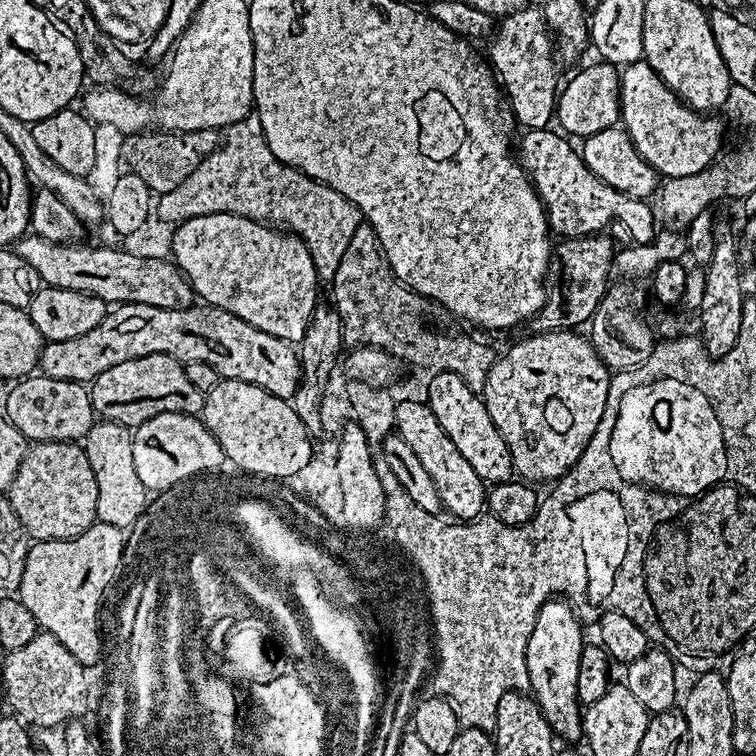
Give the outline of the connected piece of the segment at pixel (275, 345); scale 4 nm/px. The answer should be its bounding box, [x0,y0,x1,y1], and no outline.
[38,302,300,401]

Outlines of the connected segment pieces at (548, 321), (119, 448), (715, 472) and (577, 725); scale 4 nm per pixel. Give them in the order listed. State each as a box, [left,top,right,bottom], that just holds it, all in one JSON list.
[[530,234,614,333],[82,419,149,530],[607,384,729,498],[526,598,586,742]]

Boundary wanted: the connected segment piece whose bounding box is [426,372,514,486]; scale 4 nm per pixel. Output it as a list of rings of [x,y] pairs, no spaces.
[[[439,372],[427,382],[429,384],[426,402],[438,418],[438,426],[442,426],[450,442],[458,446],[458,454],[462,454],[462,458],[466,458],[466,462],[474,466],[474,474],[482,477],[488,486],[511,481],[514,469],[510,450],[506,442],[502,442],[502,434],[498,434],[498,426],[494,426],[494,418],[490,418],[479,393],[466,386],[466,382],[453,372]]]

